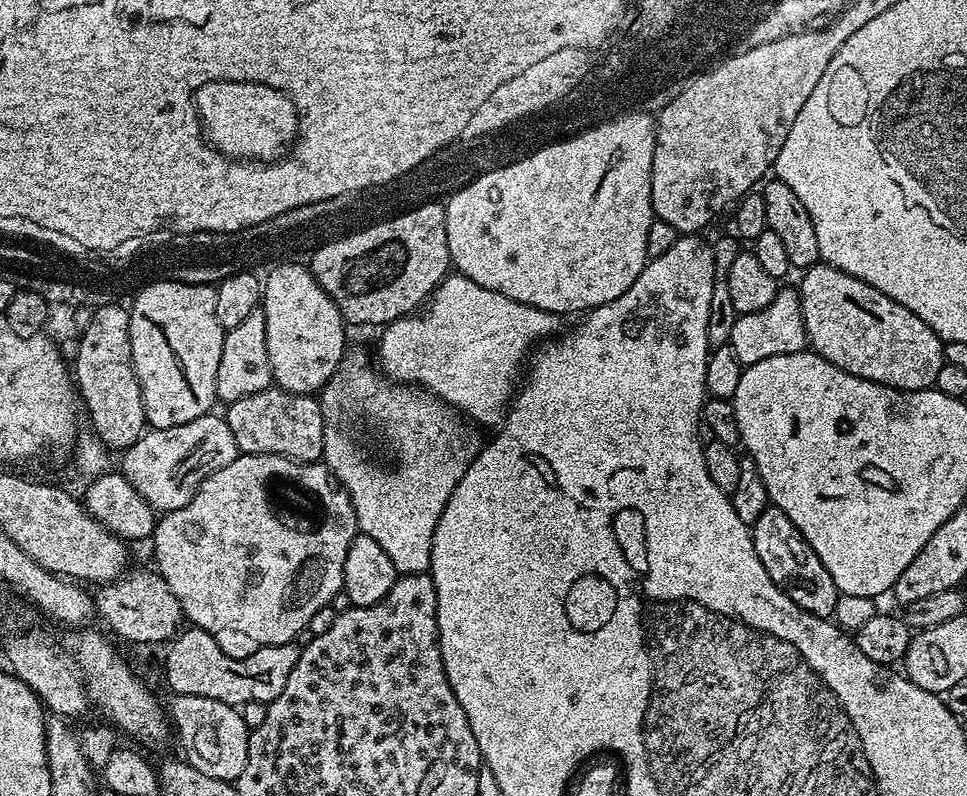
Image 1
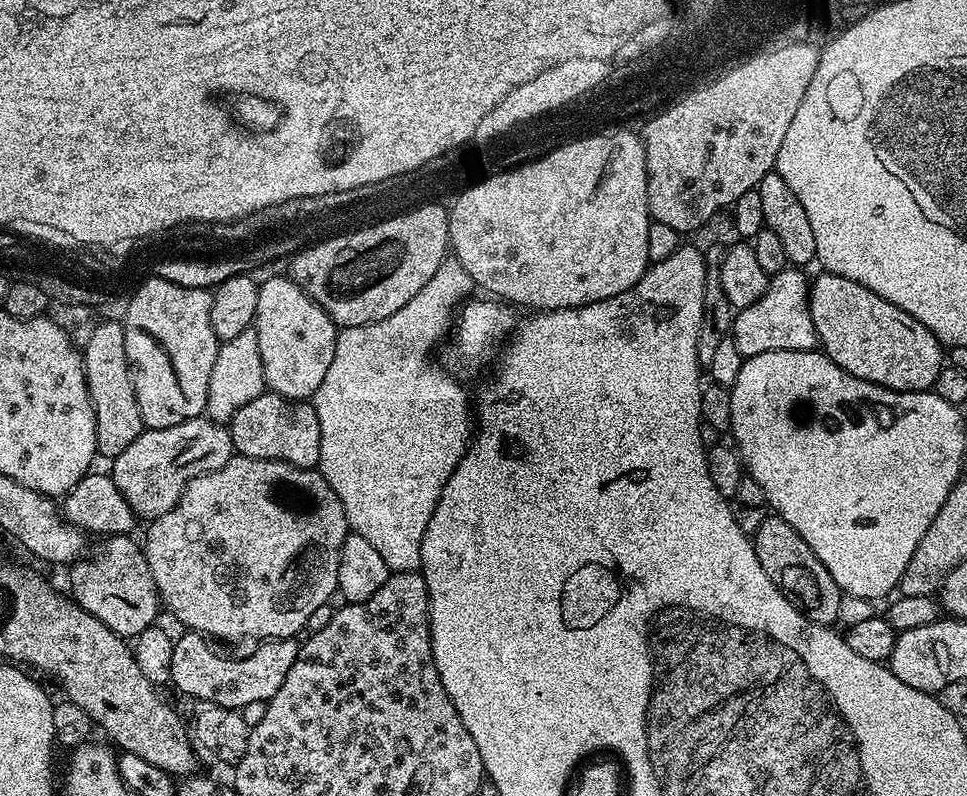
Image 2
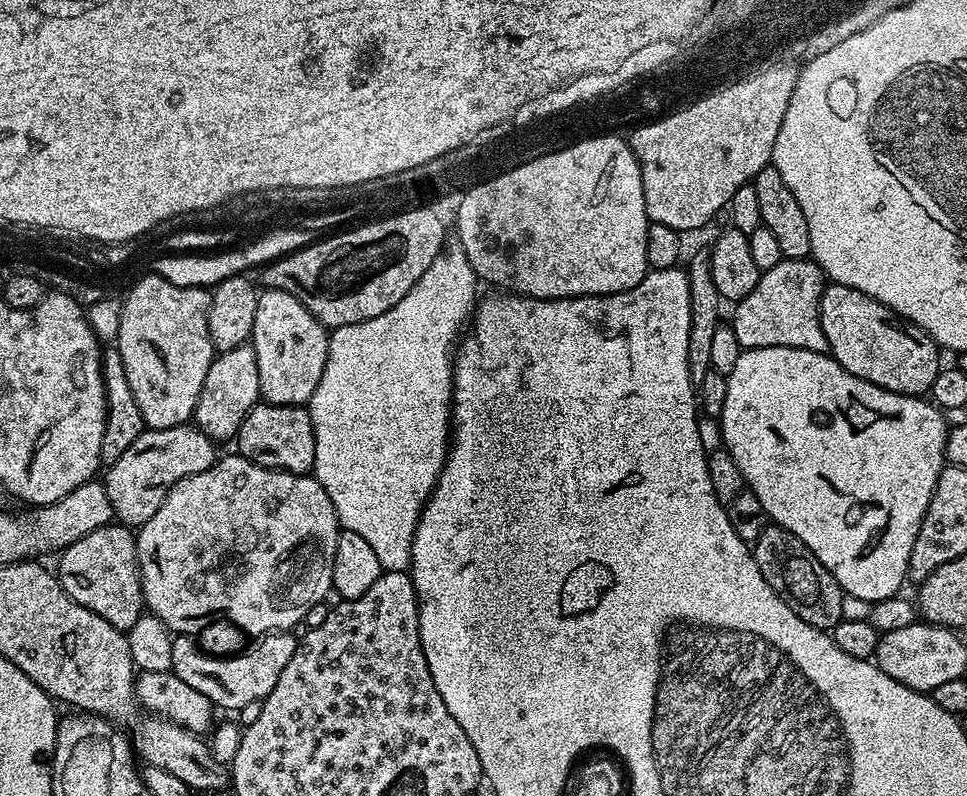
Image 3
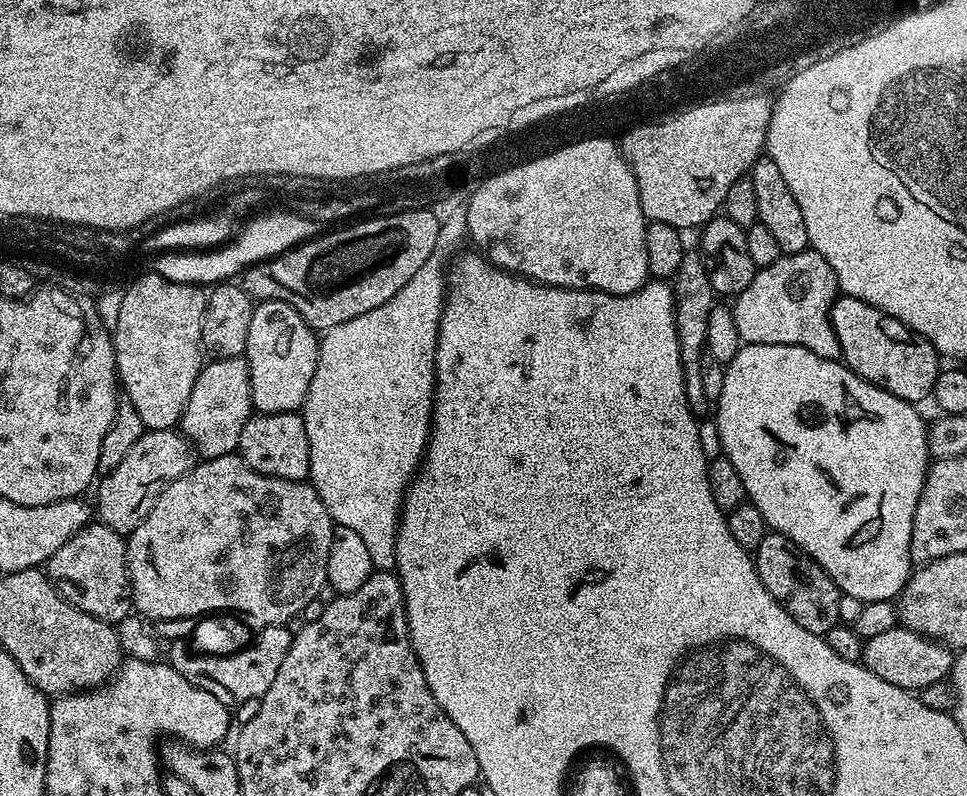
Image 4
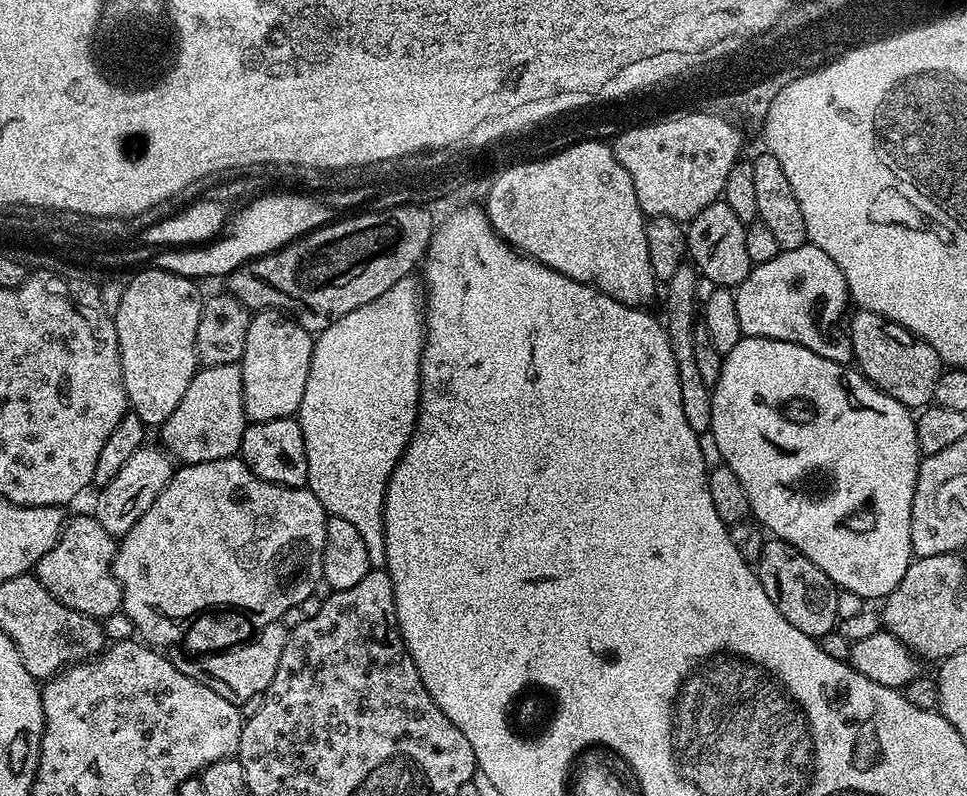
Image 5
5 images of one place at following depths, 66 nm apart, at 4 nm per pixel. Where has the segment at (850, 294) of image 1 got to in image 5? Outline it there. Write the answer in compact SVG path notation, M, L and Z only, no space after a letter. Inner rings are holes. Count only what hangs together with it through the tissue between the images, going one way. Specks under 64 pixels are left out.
M856 310L851 313L846 324L848 337L852 343L852 359L855 367L878 390L890 394L898 402L902 402L907 408L923 410L934 401L934 386L938 382L942 371L942 362L938 354L924 340L919 340L912 332L907 332L902 326L890 322L873 312Z

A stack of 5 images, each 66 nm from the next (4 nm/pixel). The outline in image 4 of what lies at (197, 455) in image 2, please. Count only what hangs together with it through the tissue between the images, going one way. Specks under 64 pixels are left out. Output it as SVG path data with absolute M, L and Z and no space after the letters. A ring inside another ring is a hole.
M171 428L166 430L145 430L142 438L138 438L138 442L134 442L134 447L130 450L130 454L126 454L126 458L122 458L122 463L114 466L114 470L103 473L95 485L96 508L94 504L94 512L95 515L96 512L100 515L97 516L99 523L110 526L110 530L121 534L132 533L148 517L154 502L158 502L162 490L166 490L166 486L172 483L172 481L180 480L183 476L191 473L194 467L192 456L194 457L192 445L179 431Z

